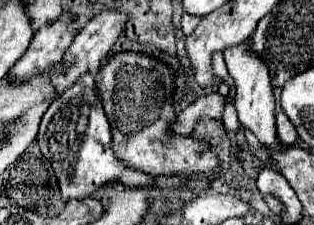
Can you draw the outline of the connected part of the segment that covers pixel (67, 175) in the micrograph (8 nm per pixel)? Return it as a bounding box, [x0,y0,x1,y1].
[37,74,157,204]

